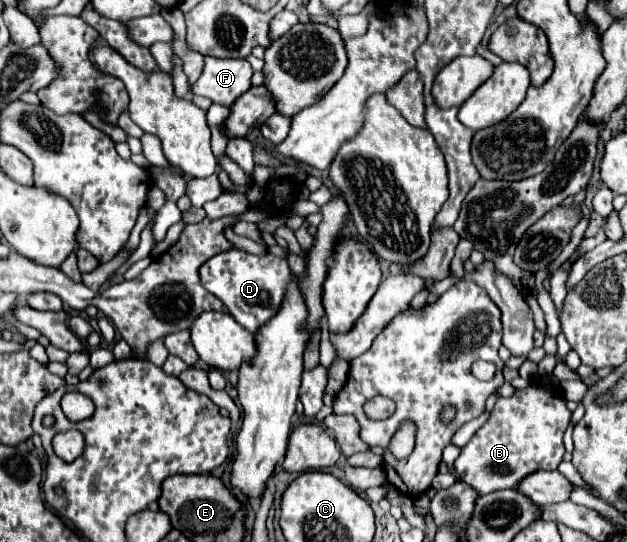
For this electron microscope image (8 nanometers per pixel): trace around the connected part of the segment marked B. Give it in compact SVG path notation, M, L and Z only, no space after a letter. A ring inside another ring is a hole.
M539 378L527 388L517 390L515 396L497 400L491 418L461 450L453 468L463 482L475 486L481 494L513 488L535 470L557 470L565 454L563 432L569 418L571 412L565 406L559 386Z

